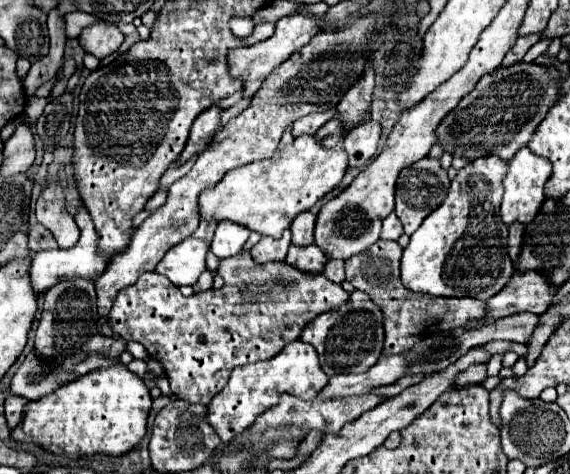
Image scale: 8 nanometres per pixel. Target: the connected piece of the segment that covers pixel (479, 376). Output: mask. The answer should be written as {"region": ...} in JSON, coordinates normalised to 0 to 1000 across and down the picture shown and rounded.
{"region":[[[840,766],[840,770],[826,770],[819,783],[809,783],[798,795],[795,816],[798,821],[809,821],[809,816],[823,816],[823,812],[847,808],[851,800],[854,800],[854,770],[851,766]]]}

